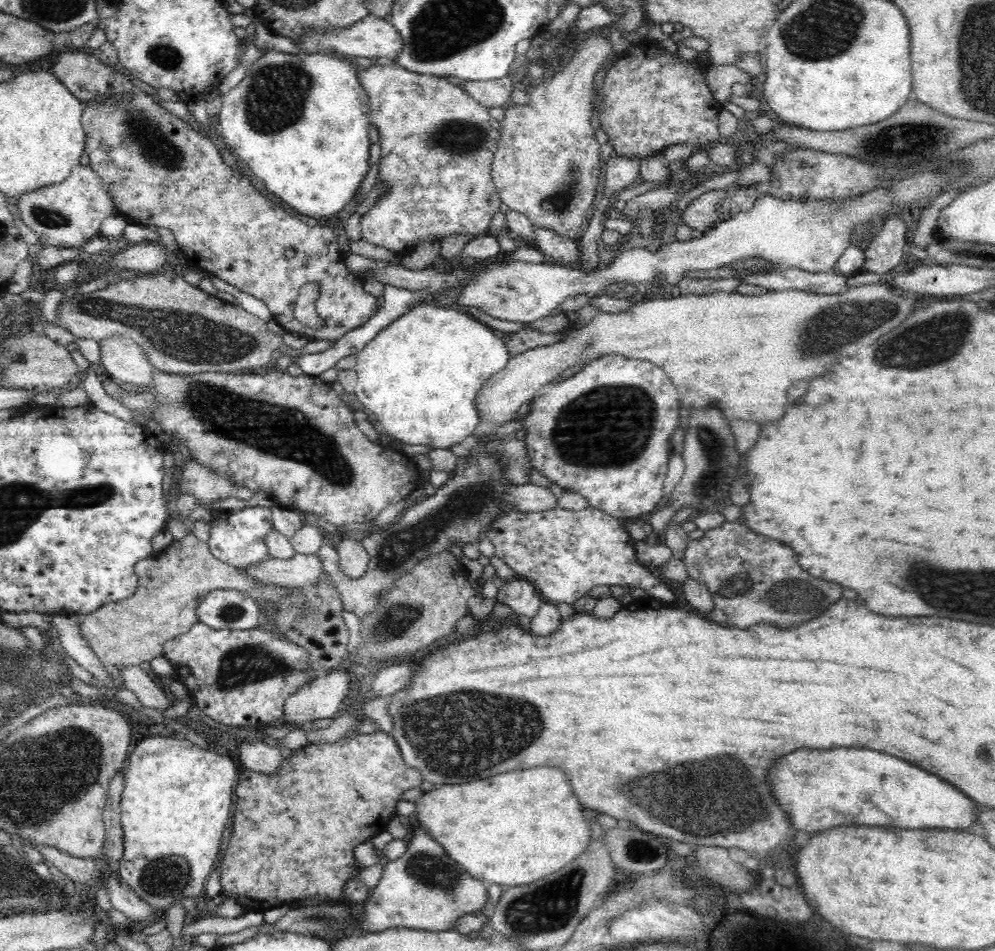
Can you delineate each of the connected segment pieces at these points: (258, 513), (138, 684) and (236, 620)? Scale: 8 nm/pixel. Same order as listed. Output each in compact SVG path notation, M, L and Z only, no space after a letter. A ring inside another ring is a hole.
M247 506L236 512L215 511L210 525L210 553L232 567L247 570L269 559L267 537L272 530L272 509L266 506Z
M140 665L122 667L119 670L119 677L124 682L123 688L132 690L146 708L156 708L163 712L173 706L173 703L168 701L163 687L150 678L148 672L146 673Z
M212 590L198 604L198 621L216 630L250 630L258 626L260 606L239 590Z

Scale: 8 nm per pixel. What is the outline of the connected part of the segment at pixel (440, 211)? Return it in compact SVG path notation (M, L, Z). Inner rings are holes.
M381 62L369 67L358 67L358 80L364 90L367 92L369 104L369 119L380 132L381 157L379 159L379 173L377 180L385 184L387 190L378 200L377 203L366 214L361 216L361 235L362 238L376 246L382 246L386 250L392 250L394 254L398 253L399 257L404 257L420 244L424 244L428 238L437 238L439 241L452 236L452 234L468 234L468 236L482 236L487 232L490 222L494 220L496 212L500 211L501 198L496 190L491 170L494 160L494 152L500 142L500 121L496 121L488 111L489 108L482 103L474 100L462 85L458 86L446 80L446 77L420 74L412 70L406 70L395 63Z

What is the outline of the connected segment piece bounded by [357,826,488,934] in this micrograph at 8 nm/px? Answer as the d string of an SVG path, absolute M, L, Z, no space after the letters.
M424 827L410 831L402 856L390 860L384 867L380 883L370 890L369 898L359 905L358 932L376 933L402 927L441 931L452 929L463 914L477 914L485 906L486 883L465 873L446 854L440 842Z

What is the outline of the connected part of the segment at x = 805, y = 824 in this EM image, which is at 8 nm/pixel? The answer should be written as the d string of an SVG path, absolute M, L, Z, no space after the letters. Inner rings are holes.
M834 748L834 750L800 750L786 756L772 770L772 788L778 802L786 802L786 806L794 812L790 816L792 828L797 832L805 830L810 834L830 830L834 826L894 826L904 830L957 829L976 831L978 810L976 804L962 794L950 782L928 774L926 770L902 762L900 758L892 758L888 754L878 754L874 750L858 750L858 748Z

